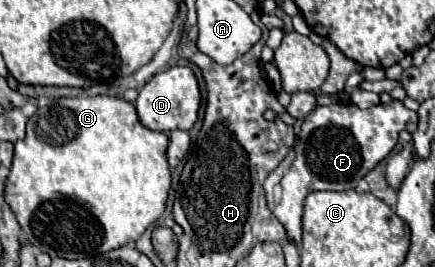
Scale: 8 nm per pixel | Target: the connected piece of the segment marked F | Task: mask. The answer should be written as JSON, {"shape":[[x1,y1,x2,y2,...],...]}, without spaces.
{"shape":[[400,100,368,110,360,110,356,104,330,104,308,114,296,144,264,182,268,208,284,224,288,238,296,244,302,240,304,198,310,192,356,188,360,178,392,152,398,142,398,132,416,130,416,126,418,114,408,110]]}

